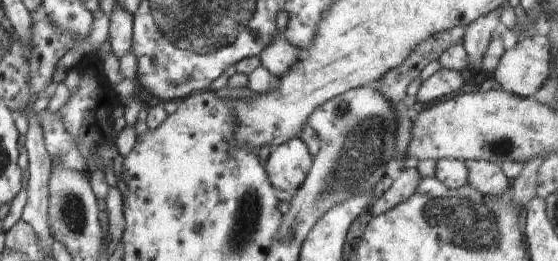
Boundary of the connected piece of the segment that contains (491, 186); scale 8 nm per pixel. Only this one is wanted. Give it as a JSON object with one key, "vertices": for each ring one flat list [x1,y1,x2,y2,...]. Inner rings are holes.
{"vertices":[[467,160,465,164,469,168,467,183,483,195,502,195,509,190,511,182,501,171,499,163]]}

